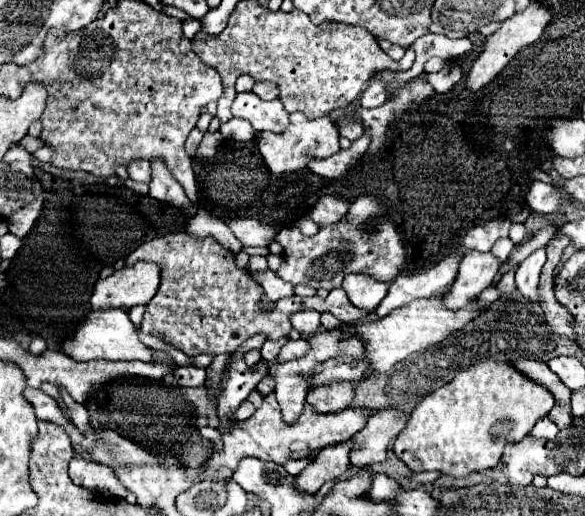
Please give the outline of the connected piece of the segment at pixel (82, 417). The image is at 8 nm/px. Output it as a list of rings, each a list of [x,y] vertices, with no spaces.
[[[61,391],[61,393],[63,393],[63,399],[65,399],[67,407],[69,407],[69,413],[71,413],[71,421],[73,421],[73,425],[79,429],[79,433],[87,435],[87,431],[91,429],[91,423],[89,423],[89,413],[87,413],[87,409],[85,409],[83,405],[75,403],[75,401],[73,401],[69,395],[65,395],[65,391]]]

